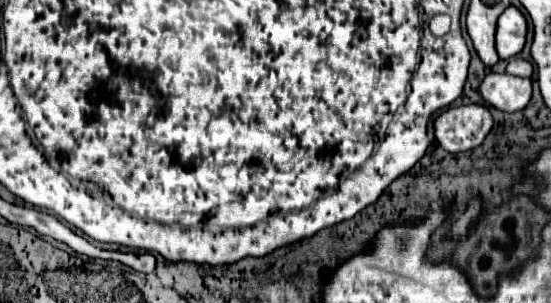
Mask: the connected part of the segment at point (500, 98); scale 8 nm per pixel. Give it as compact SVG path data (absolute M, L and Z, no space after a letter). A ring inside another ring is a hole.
M489 73L479 85L479 93L487 105L515 113L525 109L531 99L531 79L513 77L509 73Z

